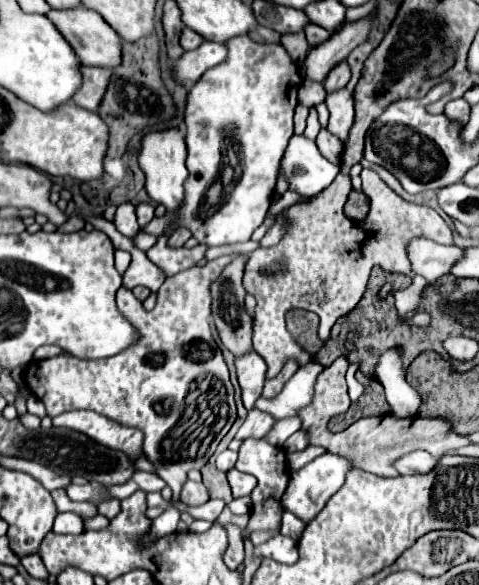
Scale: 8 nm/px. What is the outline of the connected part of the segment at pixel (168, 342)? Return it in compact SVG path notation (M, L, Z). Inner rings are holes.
M239 254L221 256L205 266L195 266L167 278L157 294L157 306L151 312L145 312L133 292L121 286L117 290L117 308L139 332L139 340L131 344L131 348L103 360L55 356L33 360L25 368L27 390L45 404L51 418L83 408L145 432L145 456L173 490L171 508L153 520L151 542L177 532L179 510L175 504L179 502L187 472L193 468L201 470L207 464L237 418L229 370L209 326L209 286L235 256ZM207 380L211 380L211 384L205 384Z

